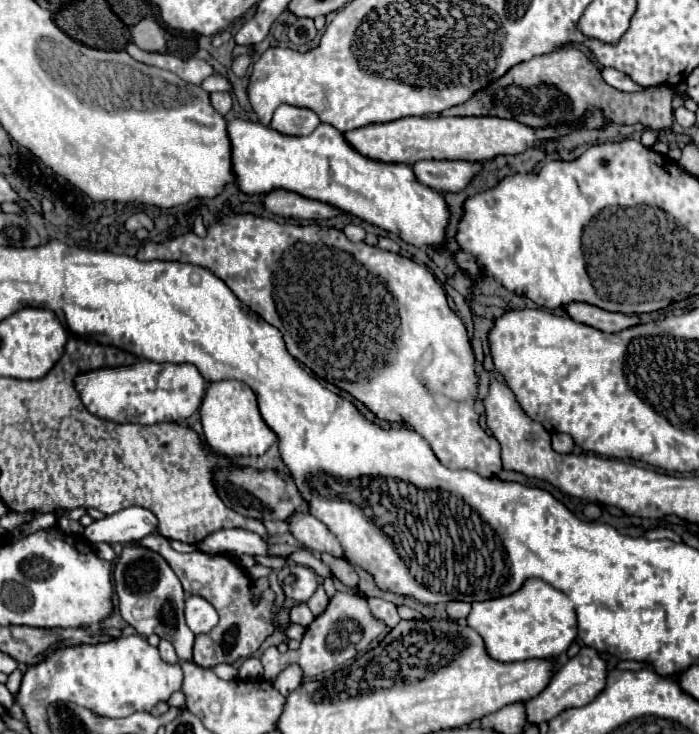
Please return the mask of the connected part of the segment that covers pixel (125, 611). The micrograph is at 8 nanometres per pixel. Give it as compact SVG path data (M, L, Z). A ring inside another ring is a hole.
M129 544L119 554L119 560L113 566L115 592L119 596L119 610L127 624L131 624L139 634L157 634L169 640L175 648L181 662L193 662L193 640L195 634L187 628L183 618L183 588L167 560L151 548L139 544Z

